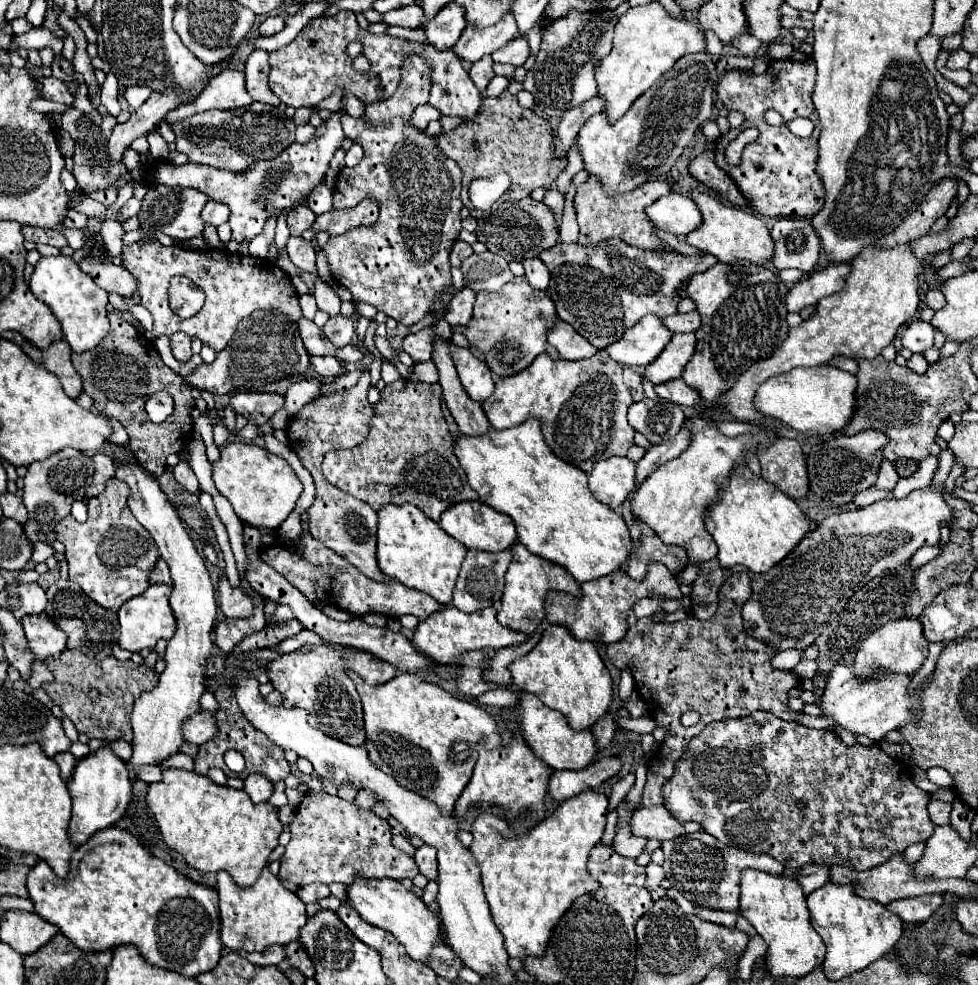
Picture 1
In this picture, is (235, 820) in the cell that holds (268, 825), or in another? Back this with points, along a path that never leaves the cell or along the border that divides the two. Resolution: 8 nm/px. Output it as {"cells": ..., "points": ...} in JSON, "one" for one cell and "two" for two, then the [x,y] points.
{"cells":"one","points":[[252,824]]}

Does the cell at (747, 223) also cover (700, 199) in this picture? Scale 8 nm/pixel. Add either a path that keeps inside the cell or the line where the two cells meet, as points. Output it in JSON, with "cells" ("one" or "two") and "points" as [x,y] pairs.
{"cells":"one","points":[[722,214]]}

